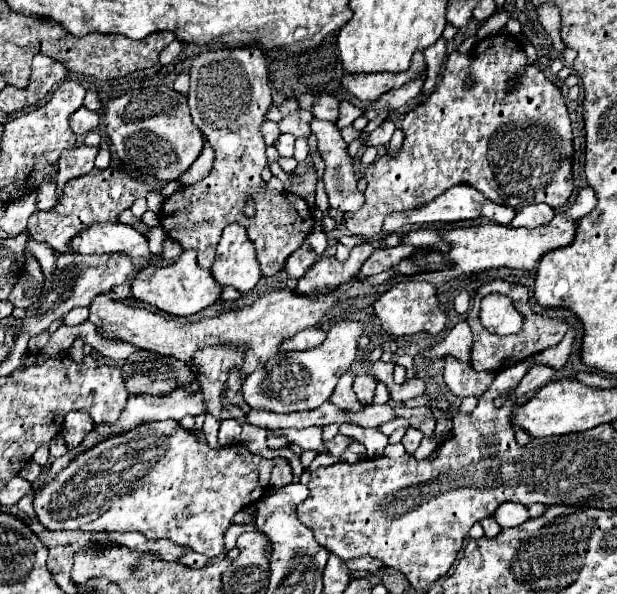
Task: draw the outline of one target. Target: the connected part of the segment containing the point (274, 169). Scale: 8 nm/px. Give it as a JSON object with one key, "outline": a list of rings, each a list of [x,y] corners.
{"outline":[[[269,162],[268,167],[273,176],[278,177],[283,184],[291,184],[291,192],[293,194],[305,198],[311,192],[315,192],[315,186],[317,186],[317,172],[315,172],[315,168],[307,168],[303,175],[295,175],[283,172],[277,162]]]}

